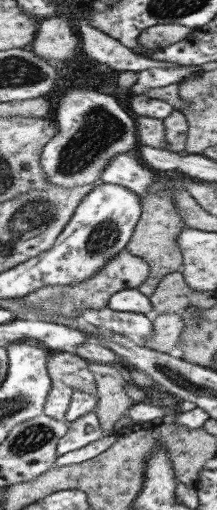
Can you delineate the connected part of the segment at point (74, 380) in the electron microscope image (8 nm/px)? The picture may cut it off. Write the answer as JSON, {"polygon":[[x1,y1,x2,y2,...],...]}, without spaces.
{"polygon":[[52,351,46,360,51,390,45,402,44,415,65,421,72,394,75,391,96,394,96,382,88,370,89,362,75,352]]}

